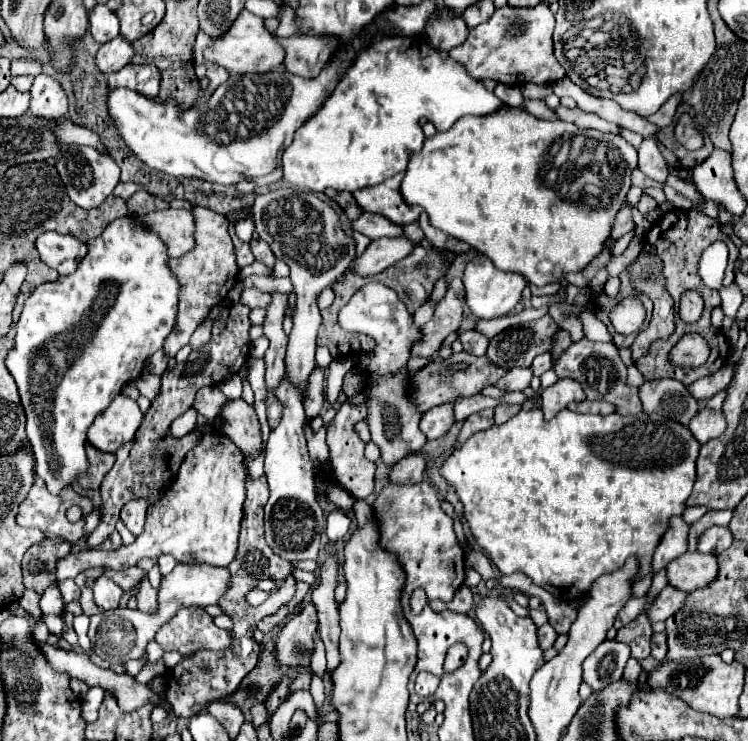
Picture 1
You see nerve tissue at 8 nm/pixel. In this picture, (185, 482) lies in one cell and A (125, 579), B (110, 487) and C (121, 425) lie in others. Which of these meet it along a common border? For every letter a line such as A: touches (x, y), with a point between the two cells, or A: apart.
A: touches (121, 570)
B: touches (177, 472)
C: apart

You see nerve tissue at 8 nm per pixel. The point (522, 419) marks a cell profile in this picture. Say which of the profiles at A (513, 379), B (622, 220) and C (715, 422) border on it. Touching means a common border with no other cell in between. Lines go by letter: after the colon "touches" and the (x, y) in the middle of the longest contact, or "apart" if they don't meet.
A: apart
B: apart
C: touches (693, 435)

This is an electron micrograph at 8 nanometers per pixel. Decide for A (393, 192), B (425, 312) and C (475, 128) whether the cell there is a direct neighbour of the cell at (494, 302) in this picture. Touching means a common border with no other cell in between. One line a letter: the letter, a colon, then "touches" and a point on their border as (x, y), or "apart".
A: apart
B: apart
C: touches (502, 270)

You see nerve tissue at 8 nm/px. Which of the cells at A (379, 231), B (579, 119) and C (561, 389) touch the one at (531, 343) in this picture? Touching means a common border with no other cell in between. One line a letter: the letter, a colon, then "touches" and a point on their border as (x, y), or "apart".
A: apart
B: apart
C: apart

